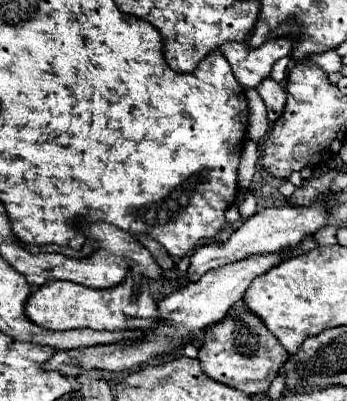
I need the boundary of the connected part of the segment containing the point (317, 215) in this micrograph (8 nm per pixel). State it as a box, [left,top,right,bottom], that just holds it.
[189,202,329,282]

